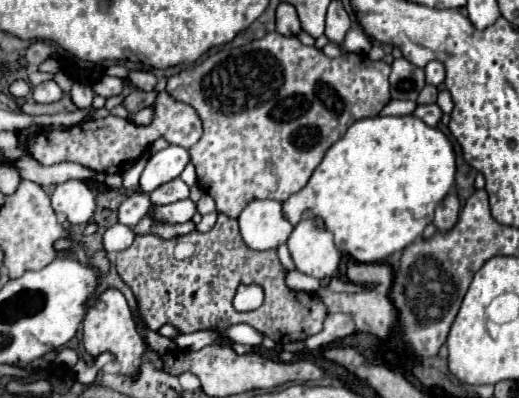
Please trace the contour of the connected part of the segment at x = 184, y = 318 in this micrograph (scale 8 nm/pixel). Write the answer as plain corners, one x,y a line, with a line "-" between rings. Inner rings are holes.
218,214
216,226
206,232
190,232
188,236
172,238
172,240
162,240
154,234
144,234
136,236
132,246
116,254
116,270
120,278
124,280
126,286
132,288
136,300
138,300
138,312
144,324
150,330
160,330
164,324
172,324
178,332
198,332
198,330
228,330
230,326
236,324
250,324
256,328
260,334
272,338
276,344
286,344
286,342
296,342
296,340
306,340
322,330
322,322
326,318
326,308
320,302
316,294
308,292
294,292
284,284
284,274
286,270
282,268
276,250
268,252
258,252
252,250
244,244
240,232
238,232
238,222
234,218
228,218
224,214
-
178,244
192,244
194,252
190,258
176,258
174,250
-
240,284
258,284
264,290
264,302
258,310
252,312
238,312
232,306
232,300
236,296
236,288

